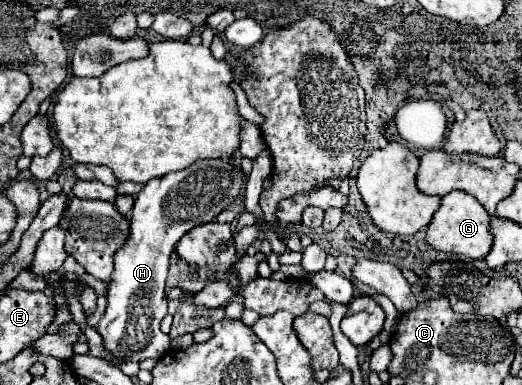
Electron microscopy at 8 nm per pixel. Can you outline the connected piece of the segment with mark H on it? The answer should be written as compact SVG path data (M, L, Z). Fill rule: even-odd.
M205 159L195 161L177 173L167 173L167 177L157 177L147 181L141 193L135 197L135 207L129 213L131 219L131 235L119 253L115 253L115 273L109 281L107 291L107 309L97 325L99 335L103 337L103 345L119 359L143 361L147 357L159 359L169 351L169 337L159 331L161 319L167 315L167 297L165 297L165 279L169 269L169 255L173 253L177 241L193 227L213 221L223 209L227 209L245 187L247 177L241 167L235 167L229 159Z

